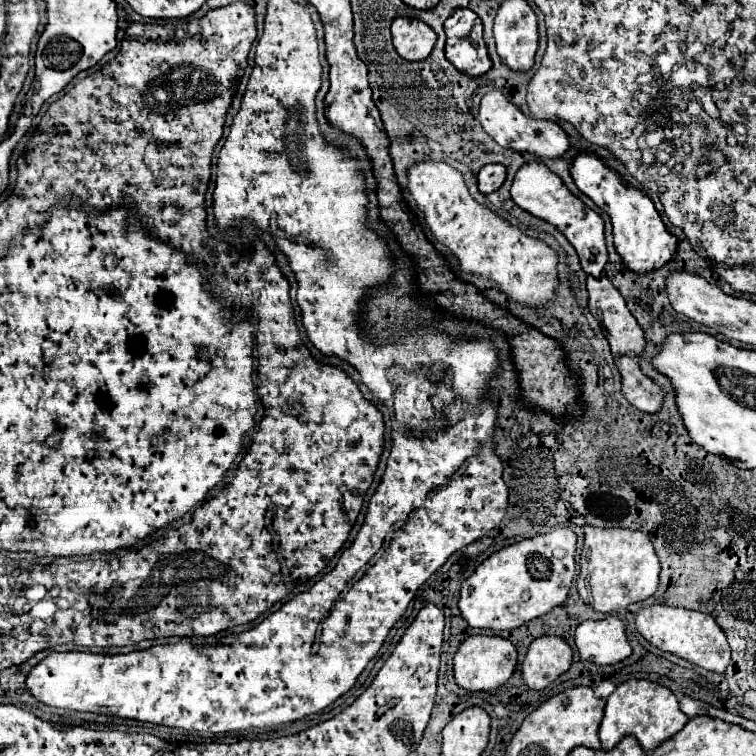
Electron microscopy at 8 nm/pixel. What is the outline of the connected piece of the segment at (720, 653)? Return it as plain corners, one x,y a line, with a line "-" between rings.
652,605
652,607
644,607
638,615
636,615
636,627
640,631
640,635
652,643
654,647
674,653
680,659
690,661
692,665
698,665
706,671
716,671
716,673
724,673
728,663
730,663
730,645
726,641
724,631
718,627
718,623
700,611
688,611
682,607
668,607
668,605

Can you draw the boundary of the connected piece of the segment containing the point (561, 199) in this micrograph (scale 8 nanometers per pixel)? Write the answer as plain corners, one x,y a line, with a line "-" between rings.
530,161
518,169
514,183
512,183
512,189
510,189
510,195
512,195
512,201
520,209
524,209
530,215
554,225
570,241
570,245
576,249
582,269
592,277
600,277
600,273
608,261
602,217
596,211
586,209
586,205
568,191
568,187
562,183
562,179
558,175
554,175
540,161

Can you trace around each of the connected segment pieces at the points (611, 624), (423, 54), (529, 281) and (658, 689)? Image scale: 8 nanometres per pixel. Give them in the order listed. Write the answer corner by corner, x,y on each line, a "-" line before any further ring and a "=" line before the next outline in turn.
608,615
600,621
580,623
574,641
580,655
596,665
614,665
632,655
624,625
614,615
=
396,17
392,21
392,41
400,57
406,61
422,61
430,55
436,33
420,19
=
440,161
416,163
408,169
408,189
420,211
424,211
430,231
458,257
462,271
496,281
500,291
518,303
530,307
550,303
558,285
558,255
546,243
520,233
502,217
476,203
454,167
=
630,679
616,687
616,691
606,699
604,719
600,725
600,743
604,751
614,749
626,735
636,737
640,747
644,751
654,751
662,741
674,737
684,725
688,723
688,717
680,711
676,695
652,681
646,679

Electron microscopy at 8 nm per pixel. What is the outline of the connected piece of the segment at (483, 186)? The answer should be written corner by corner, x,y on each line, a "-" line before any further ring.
484,165
478,173
478,189
480,193
488,195
488,193
494,193
502,187
506,179
506,167
504,165

